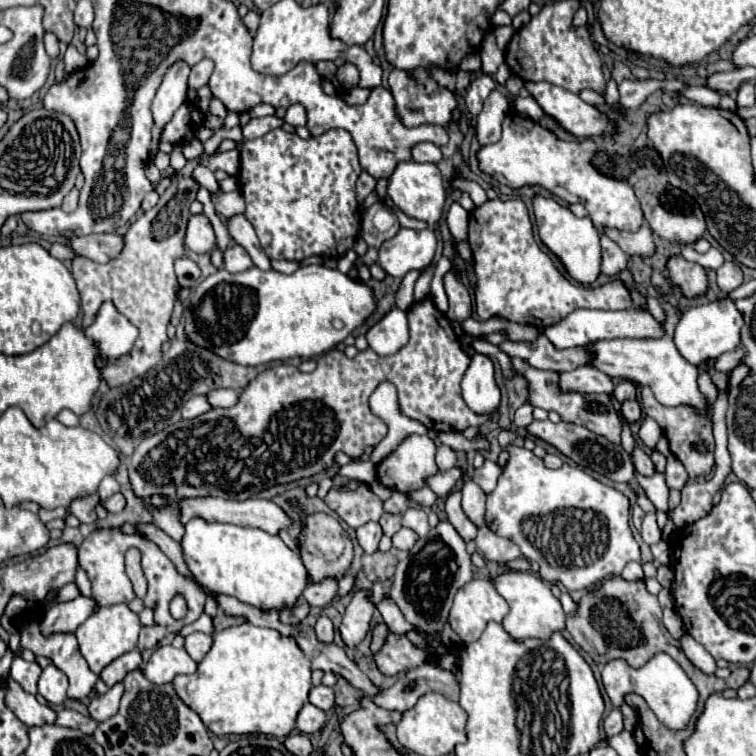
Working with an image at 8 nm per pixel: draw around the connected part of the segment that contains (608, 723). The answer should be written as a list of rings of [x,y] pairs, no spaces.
[[[612,709],[612,713],[604,719],[604,731],[608,737],[618,735],[624,729],[624,715],[620,709]]]

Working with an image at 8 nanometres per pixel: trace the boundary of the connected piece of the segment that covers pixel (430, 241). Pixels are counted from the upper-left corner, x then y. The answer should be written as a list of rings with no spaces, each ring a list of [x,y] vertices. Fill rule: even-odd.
[[[400,229],[378,249],[378,265],[392,277],[404,277],[412,269],[422,269],[434,259],[436,235],[432,229]]]

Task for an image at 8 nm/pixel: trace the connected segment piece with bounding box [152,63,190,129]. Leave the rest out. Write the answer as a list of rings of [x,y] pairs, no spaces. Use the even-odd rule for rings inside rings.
[[[176,63],[164,75],[164,81],[158,87],[158,93],[152,101],[152,115],[154,115],[154,125],[156,127],[164,129],[164,125],[172,119],[176,109],[182,103],[186,103],[188,73],[190,73],[190,67],[186,63]]]

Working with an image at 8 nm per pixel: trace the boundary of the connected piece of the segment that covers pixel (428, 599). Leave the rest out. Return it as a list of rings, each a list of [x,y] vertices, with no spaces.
[[[440,521],[426,537],[420,537],[420,541],[410,549],[408,559],[398,563],[390,593],[406,621],[430,635],[444,629],[456,591],[468,581],[472,581],[472,561],[466,553],[466,543],[456,529],[448,525],[448,521]]]

